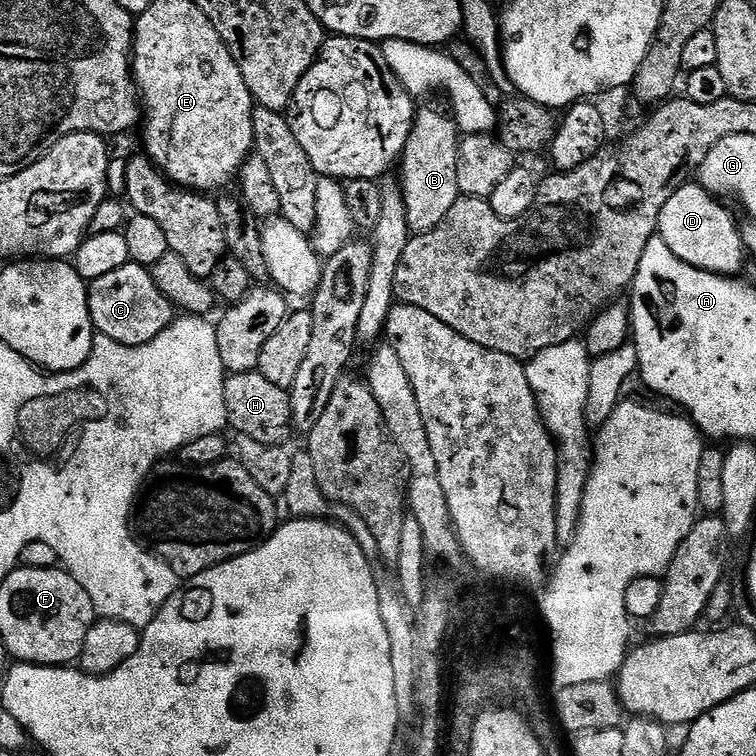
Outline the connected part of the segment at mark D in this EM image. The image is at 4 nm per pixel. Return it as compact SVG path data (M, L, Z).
M698 182L683 184L678 190L674 190L674 194L670 194L670 202L662 206L658 234L662 242L666 242L666 246L670 246L672 253L682 262L732 278L746 264L746 253L738 220L720 204L723 203Z

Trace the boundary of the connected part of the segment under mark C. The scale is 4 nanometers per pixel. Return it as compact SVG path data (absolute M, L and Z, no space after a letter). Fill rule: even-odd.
M131 262L88 284L88 309L92 327L99 335L131 348L158 338L178 316L170 298L158 290L151 271L143 264Z

